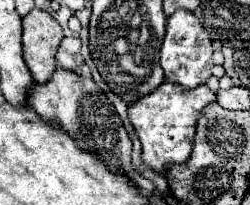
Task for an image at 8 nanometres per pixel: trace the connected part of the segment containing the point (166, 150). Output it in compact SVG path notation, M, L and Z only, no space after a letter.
M164 81L156 91L142 97L140 101L132 103L128 107L130 123L142 143L142 163L160 173L162 177L168 175L170 165L180 165L190 159L192 153L192 139L196 133L196 123L202 113L202 109L216 101L216 93L208 89L206 85L198 85L192 91L182 89L176 83Z

